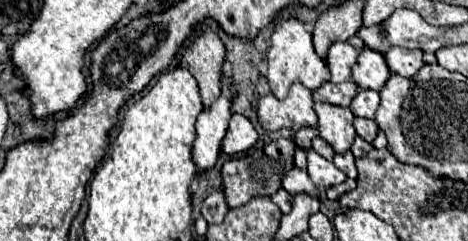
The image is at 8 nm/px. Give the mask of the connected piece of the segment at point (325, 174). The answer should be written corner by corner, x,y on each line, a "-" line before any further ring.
314,149
308,151
308,175
318,187
332,187
338,183
344,183
346,175
328,159
318,155

